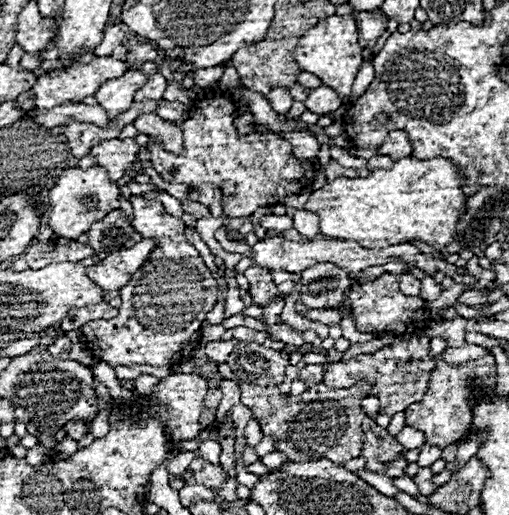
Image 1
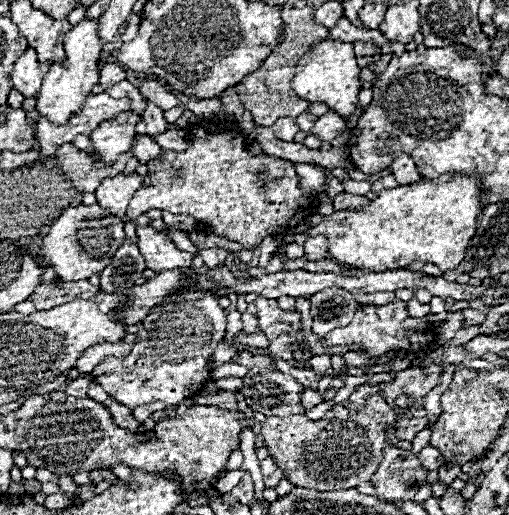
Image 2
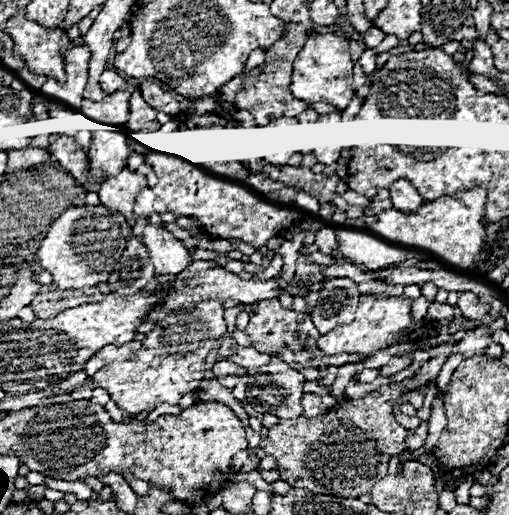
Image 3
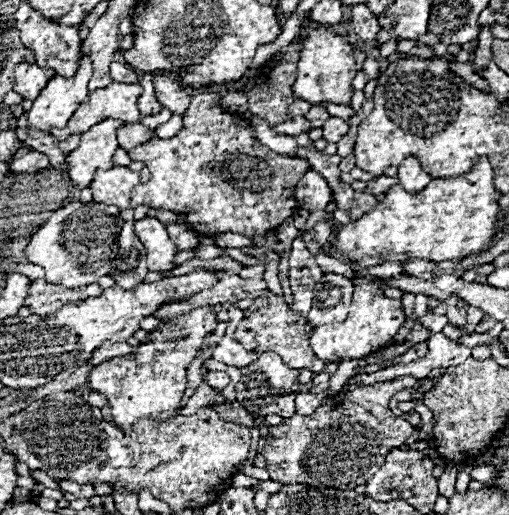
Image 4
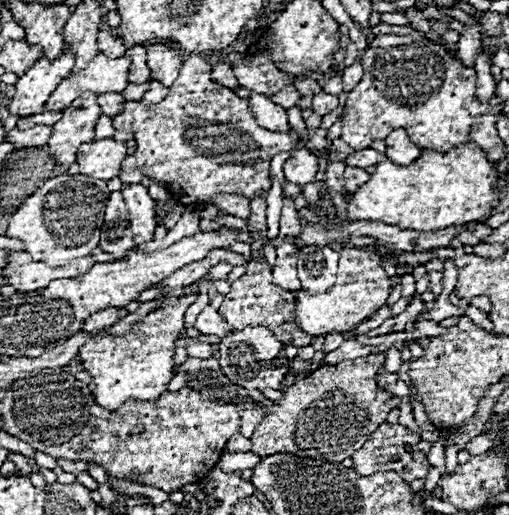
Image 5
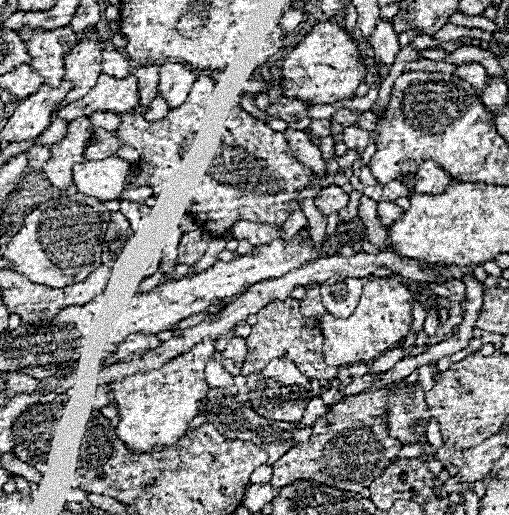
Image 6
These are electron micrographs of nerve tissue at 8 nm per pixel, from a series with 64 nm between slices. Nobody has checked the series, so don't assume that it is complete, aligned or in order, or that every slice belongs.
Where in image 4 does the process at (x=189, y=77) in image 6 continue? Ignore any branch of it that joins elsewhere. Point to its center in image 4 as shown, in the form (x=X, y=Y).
(x=175, y=97)

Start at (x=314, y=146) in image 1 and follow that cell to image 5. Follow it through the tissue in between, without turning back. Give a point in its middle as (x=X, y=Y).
(x=301, y=169)

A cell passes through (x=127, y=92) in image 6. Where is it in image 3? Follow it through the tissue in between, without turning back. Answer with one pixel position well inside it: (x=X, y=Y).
(x=114, y=113)

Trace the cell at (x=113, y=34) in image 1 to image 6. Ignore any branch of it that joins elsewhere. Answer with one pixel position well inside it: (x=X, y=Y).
(x=115, y=64)

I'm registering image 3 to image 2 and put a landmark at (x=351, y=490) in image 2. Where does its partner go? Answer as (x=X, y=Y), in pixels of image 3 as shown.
(x=355, y=498)

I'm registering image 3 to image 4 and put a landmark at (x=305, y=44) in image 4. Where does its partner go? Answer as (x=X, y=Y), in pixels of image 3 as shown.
(x=301, y=42)

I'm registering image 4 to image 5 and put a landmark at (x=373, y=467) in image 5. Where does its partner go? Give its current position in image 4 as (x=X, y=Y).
(x=386, y=495)

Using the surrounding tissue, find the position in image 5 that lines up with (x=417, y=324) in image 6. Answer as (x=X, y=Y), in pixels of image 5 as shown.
(x=394, y=292)

